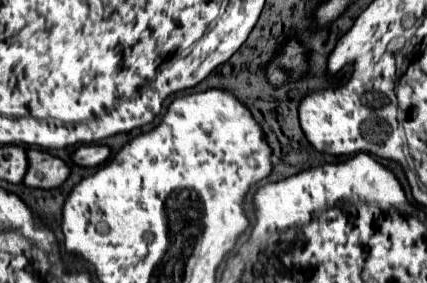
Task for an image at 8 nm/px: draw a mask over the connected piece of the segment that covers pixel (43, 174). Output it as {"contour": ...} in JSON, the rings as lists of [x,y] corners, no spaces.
{"contour":[[[28,148],[26,158],[28,158],[28,170],[22,182],[30,188],[44,188],[44,190],[58,188],[70,174],[70,168],[60,158],[48,152]]]}

